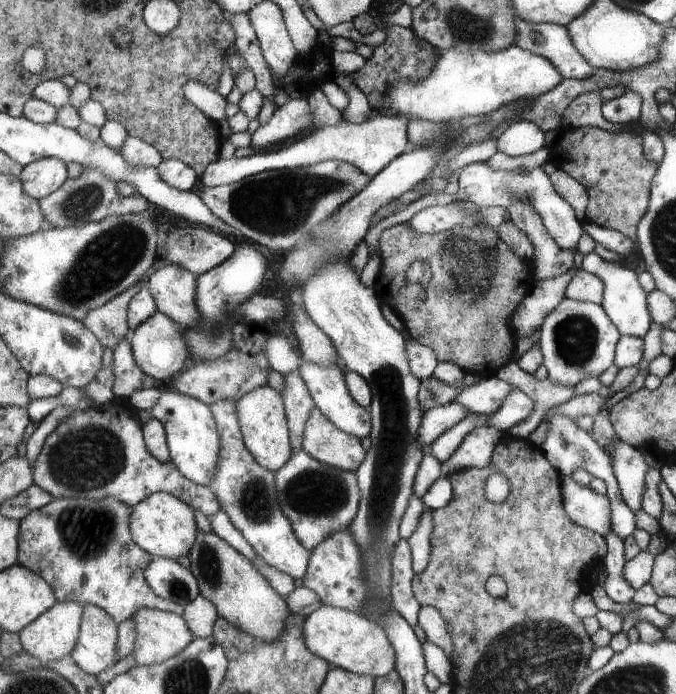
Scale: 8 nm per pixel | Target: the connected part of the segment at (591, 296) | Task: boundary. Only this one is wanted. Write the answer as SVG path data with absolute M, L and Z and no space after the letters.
M580 252L574 256L575 273L564 291L564 296L566 299L601 305L604 300L605 283L583 268L583 258L584 255Z

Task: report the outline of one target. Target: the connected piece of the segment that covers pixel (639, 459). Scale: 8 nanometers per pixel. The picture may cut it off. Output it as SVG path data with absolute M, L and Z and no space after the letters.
M611 441L611 465L624 502L635 514L641 509L645 493L645 474L650 468L643 452L624 441Z

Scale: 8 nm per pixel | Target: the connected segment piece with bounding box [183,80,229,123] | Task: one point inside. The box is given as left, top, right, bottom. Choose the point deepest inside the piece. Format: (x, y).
(213, 104)

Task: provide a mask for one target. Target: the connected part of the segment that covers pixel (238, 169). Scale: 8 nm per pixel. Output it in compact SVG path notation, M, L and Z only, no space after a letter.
M376 115L360 124L348 122L343 117L337 125L323 125L318 129L311 128L310 133L296 138L290 144L278 150L256 150L247 157L237 159L218 159L210 164L201 174L201 182L206 187L229 185L243 178L276 169L296 169L322 161L336 159L344 161L349 167L358 168L371 177L377 175L398 155L408 151L407 120L402 117Z

